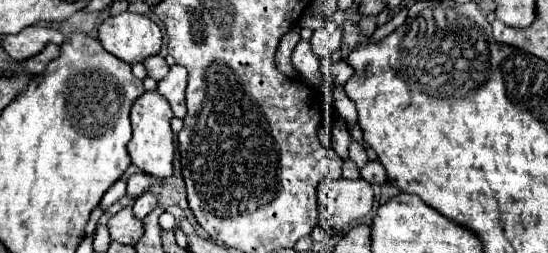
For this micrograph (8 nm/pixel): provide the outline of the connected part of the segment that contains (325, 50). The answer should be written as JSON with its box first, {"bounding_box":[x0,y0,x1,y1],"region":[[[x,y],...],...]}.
{"bounding_box":[309,21,341,59],"region":[[[327,21],[327,25],[323,29],[317,29],[313,33],[309,43],[313,47],[313,53],[321,59],[331,53],[337,53],[339,45],[341,45],[341,27],[337,27],[333,21]]]}

